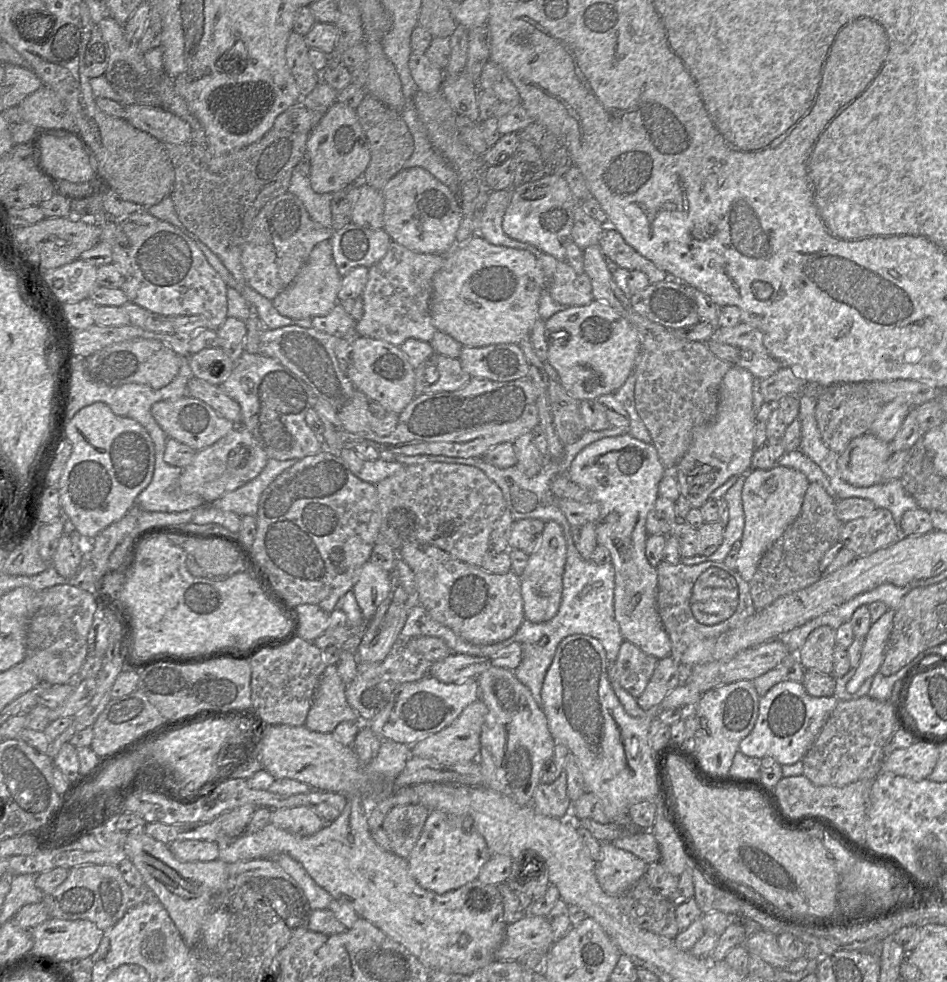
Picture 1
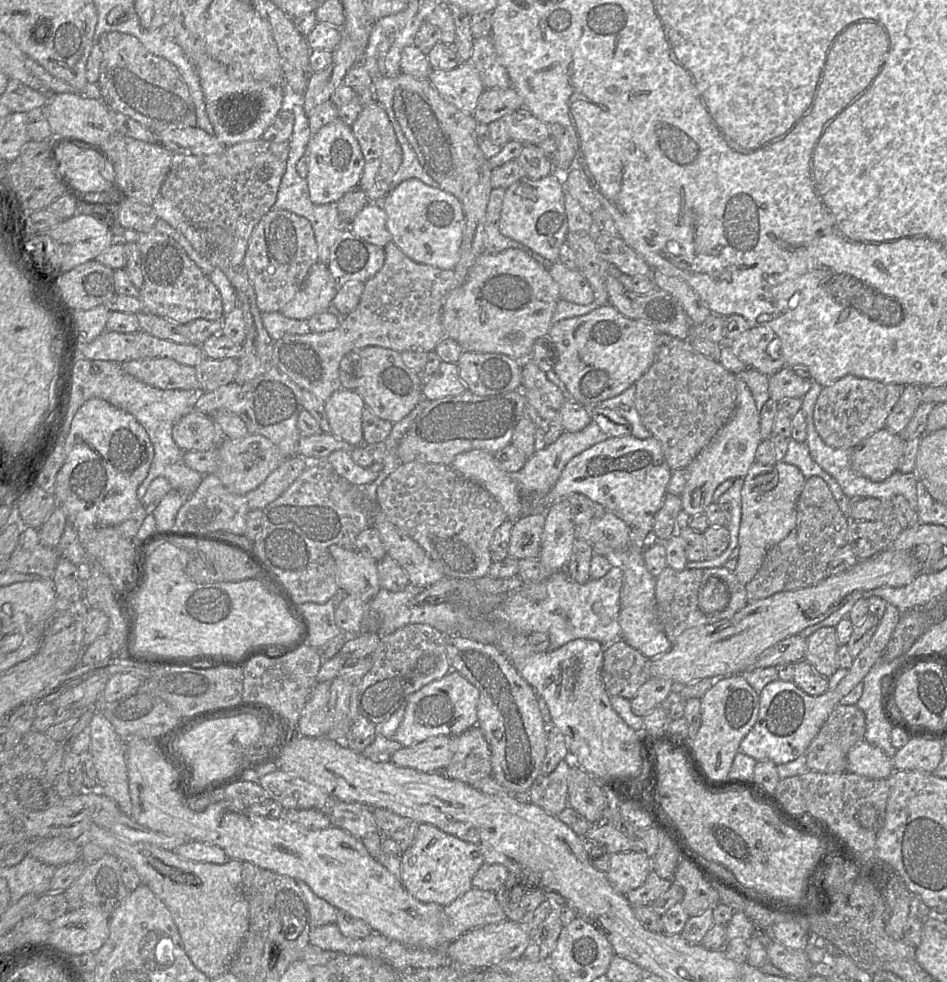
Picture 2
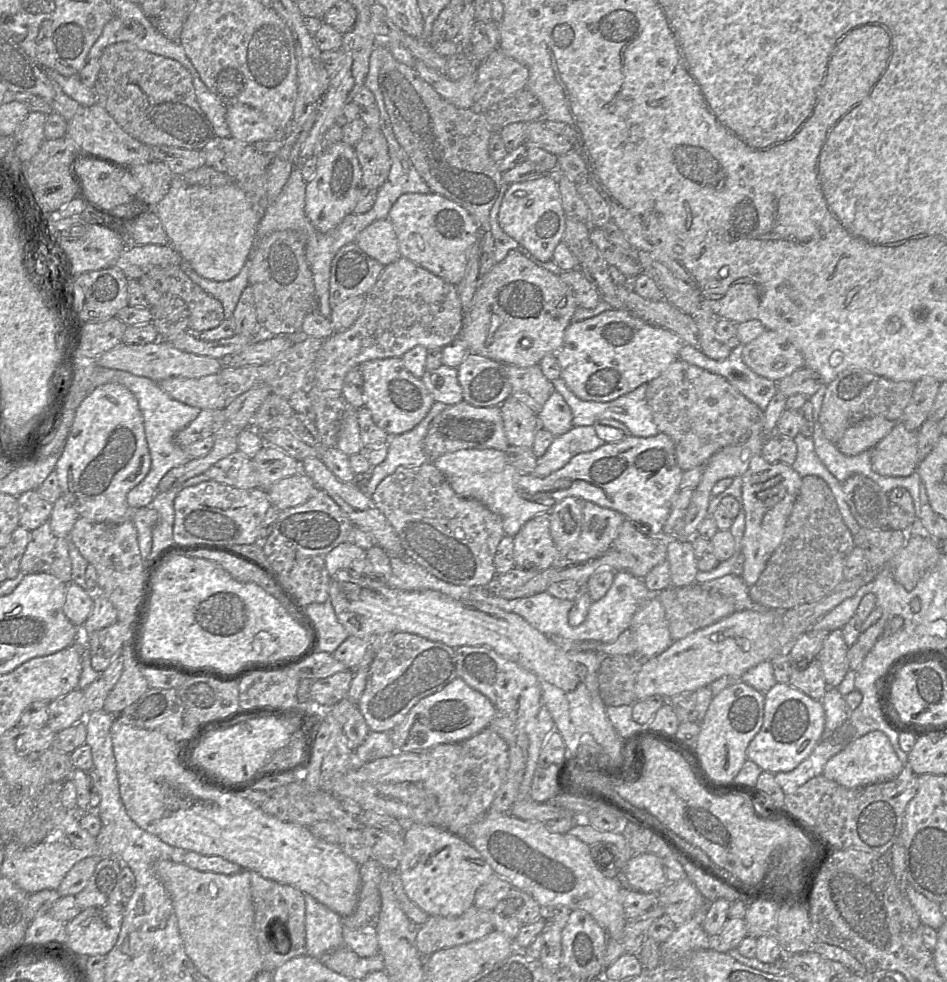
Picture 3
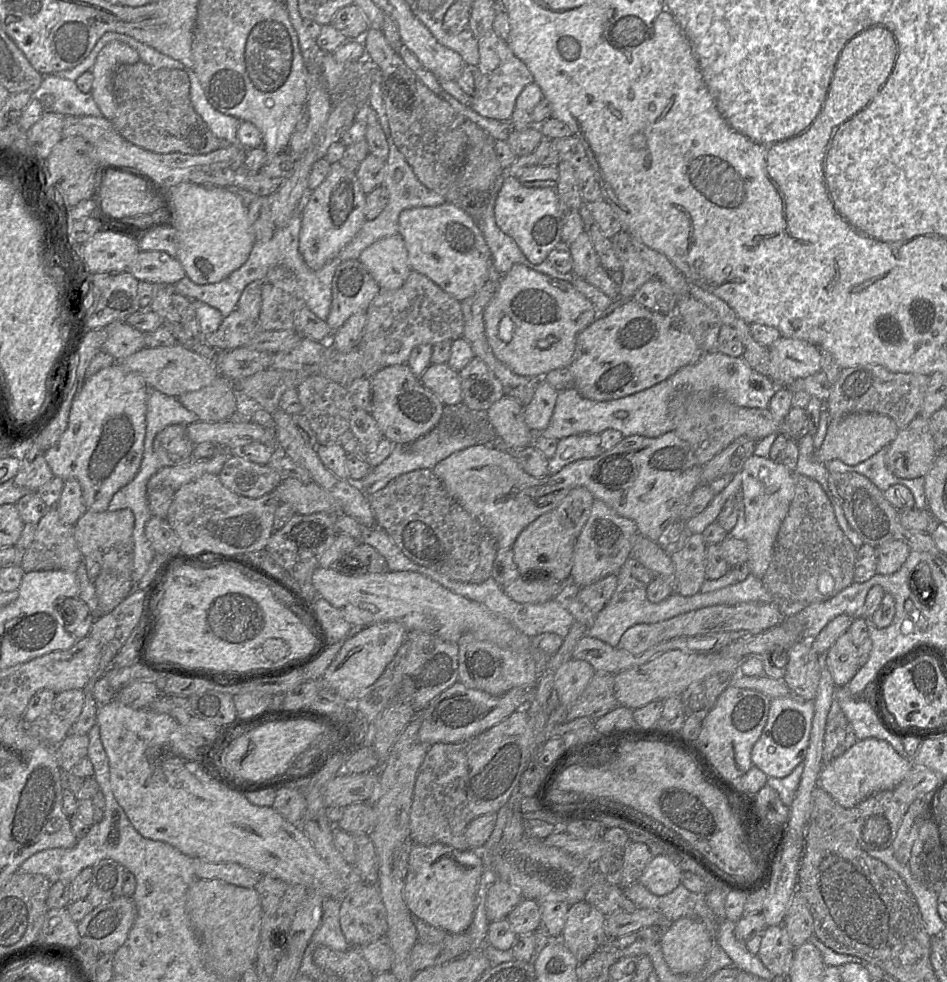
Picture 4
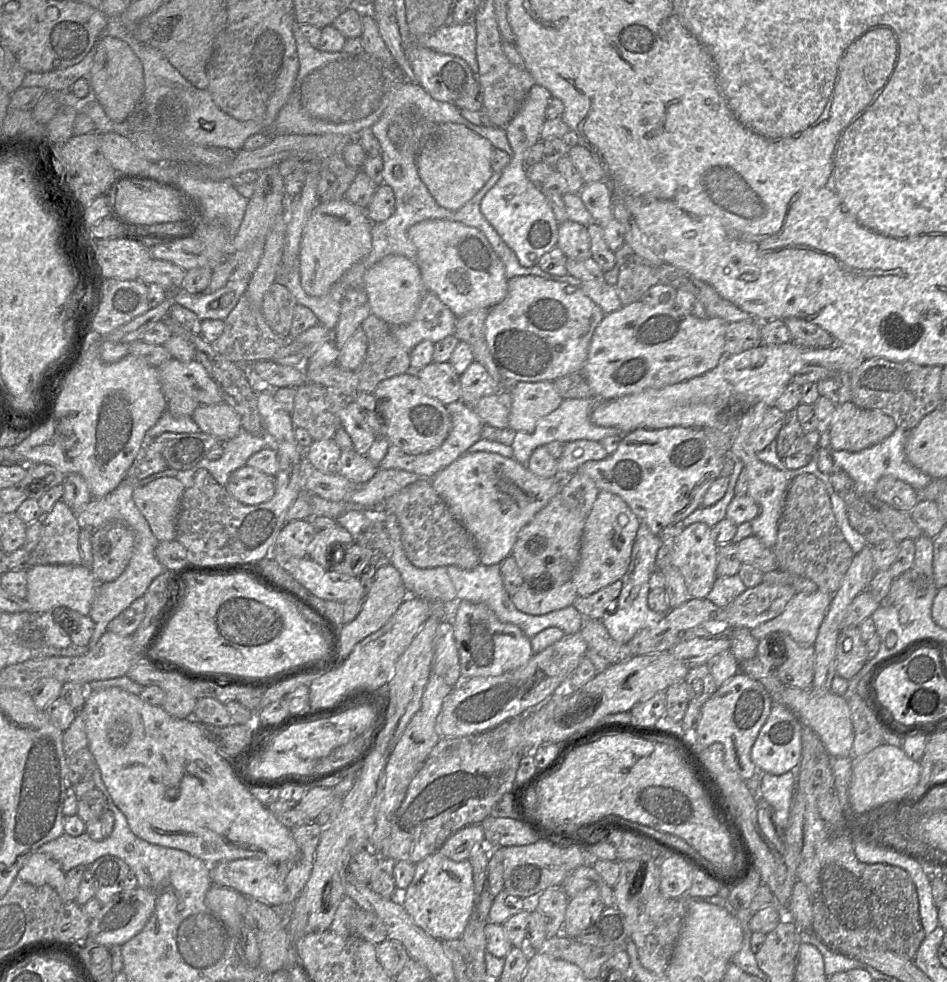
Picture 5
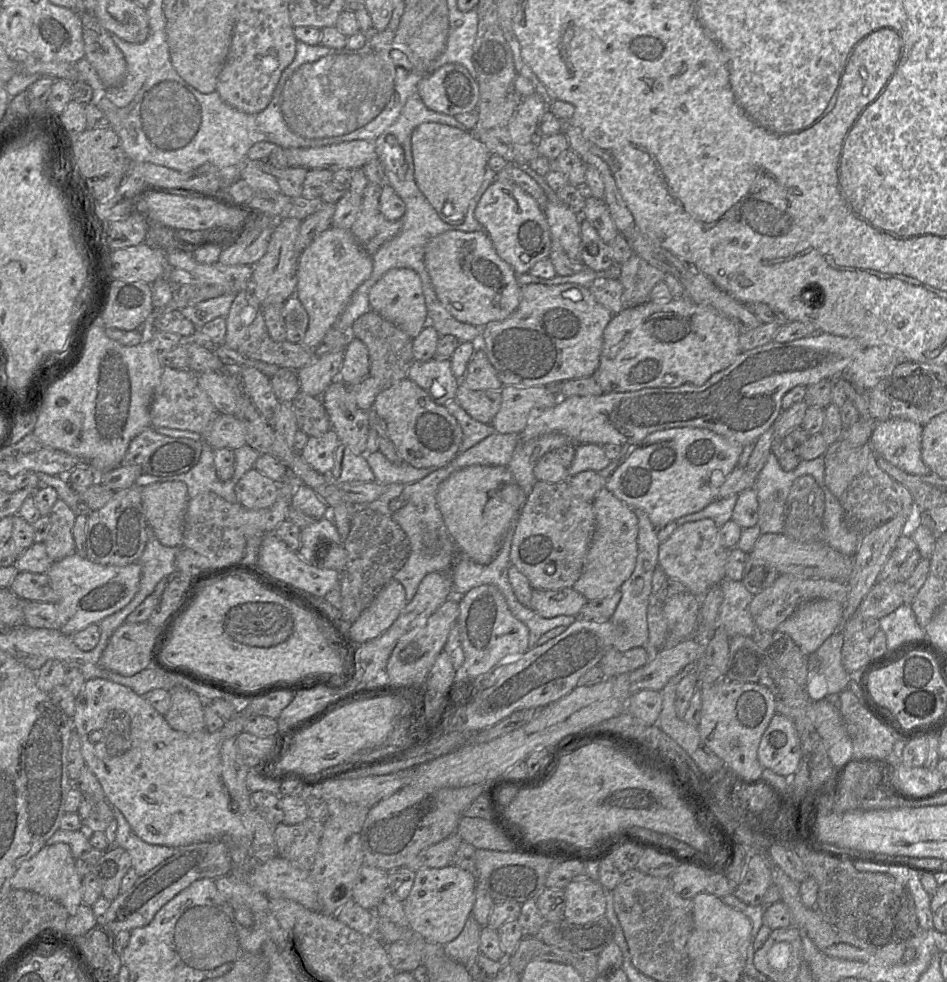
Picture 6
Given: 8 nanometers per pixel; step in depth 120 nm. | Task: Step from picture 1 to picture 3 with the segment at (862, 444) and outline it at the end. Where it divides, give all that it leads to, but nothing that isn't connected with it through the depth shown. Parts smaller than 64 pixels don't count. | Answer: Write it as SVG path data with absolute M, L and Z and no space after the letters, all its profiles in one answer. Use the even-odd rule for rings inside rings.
M895 423L890 433L872 448L871 462L873 471L882 476L907 477L916 472L920 463L917 431L909 431L903 424Z

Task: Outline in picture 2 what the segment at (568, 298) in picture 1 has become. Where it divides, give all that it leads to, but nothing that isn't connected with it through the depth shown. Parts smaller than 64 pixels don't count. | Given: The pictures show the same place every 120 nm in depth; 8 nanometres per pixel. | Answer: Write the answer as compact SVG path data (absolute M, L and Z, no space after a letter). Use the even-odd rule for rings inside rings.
M555 261L548 271L558 285L562 300L580 305L593 303L593 290L577 269L569 269L559 261Z

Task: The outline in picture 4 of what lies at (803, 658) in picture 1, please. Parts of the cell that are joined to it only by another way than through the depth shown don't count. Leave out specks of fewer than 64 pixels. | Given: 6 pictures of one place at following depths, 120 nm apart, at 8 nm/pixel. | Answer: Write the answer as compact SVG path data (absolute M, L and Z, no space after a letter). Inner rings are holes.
M848 631L826 652L826 665L836 687L846 687L859 669L857 646Z

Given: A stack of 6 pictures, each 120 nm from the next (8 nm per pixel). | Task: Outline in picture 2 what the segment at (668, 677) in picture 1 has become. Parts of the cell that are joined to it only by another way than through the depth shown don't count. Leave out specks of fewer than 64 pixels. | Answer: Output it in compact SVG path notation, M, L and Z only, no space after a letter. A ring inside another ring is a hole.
M650 677L630 700L632 712L643 718L658 707L674 689L677 687L672 680Z

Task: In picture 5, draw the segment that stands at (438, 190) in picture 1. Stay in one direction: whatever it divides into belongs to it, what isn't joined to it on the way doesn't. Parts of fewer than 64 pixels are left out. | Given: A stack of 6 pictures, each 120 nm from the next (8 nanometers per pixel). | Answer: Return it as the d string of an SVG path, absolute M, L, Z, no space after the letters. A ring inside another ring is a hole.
M429 219L408 229L416 248L416 264L427 291L434 293L456 317L481 308L490 309L507 294L508 279L500 258L485 235L458 221Z

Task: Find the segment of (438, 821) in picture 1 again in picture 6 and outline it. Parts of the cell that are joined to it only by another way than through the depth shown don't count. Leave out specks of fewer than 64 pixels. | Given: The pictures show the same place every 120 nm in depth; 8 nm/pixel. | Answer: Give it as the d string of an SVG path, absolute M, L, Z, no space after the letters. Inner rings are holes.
M458 866L418 870L412 889L403 901L410 929L430 943L443 946L453 941L462 932L472 911L475 894L475 876Z

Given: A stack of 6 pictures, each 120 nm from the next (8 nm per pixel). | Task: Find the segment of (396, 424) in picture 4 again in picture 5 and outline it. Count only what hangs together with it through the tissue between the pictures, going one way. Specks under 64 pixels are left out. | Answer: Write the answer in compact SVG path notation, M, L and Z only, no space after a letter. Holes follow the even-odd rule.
M414 371L381 381L374 395L383 424L383 436L406 454L417 455L438 448L447 438L452 422L446 406L427 395Z

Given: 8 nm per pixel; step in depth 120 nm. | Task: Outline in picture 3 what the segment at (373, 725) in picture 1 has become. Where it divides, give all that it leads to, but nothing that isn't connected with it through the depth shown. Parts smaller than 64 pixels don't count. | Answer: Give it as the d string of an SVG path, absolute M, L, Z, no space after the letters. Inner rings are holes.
M456 677L442 690L421 699L389 733L396 752L428 751L438 744L465 741L488 727L495 715L491 701Z

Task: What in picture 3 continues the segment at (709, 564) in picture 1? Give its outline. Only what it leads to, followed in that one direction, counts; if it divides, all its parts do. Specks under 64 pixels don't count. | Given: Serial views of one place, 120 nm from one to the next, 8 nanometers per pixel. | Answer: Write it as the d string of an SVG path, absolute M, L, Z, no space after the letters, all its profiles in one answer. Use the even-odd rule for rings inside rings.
M698 583L685 587L669 586L659 592L658 599L665 610L666 620L673 641L680 640L699 629L708 627L734 613L731 600L702 588Z

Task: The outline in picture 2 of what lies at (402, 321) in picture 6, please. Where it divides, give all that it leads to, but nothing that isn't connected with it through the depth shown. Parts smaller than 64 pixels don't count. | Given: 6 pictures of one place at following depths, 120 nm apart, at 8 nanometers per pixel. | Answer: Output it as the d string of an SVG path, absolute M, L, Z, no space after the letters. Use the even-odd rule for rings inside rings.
M368 202L353 218L350 228L367 242L384 248L392 241L386 221L381 202Z

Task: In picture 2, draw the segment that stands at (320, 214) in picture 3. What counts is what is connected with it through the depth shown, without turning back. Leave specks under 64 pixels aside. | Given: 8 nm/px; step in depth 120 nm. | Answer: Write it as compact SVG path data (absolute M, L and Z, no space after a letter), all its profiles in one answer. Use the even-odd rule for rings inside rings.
M341 119L323 126L311 136L306 148L308 175L306 177L310 199L321 205L337 202L345 193L359 186L364 168L364 157L352 128Z

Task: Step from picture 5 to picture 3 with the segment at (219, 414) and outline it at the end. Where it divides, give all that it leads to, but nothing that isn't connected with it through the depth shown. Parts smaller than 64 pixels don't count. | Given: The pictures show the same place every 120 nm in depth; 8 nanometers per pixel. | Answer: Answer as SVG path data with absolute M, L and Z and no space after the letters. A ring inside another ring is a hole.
M218 374L201 378L169 377L157 383L173 399L201 410L224 409L230 401L219 383Z

